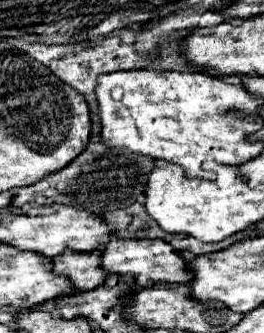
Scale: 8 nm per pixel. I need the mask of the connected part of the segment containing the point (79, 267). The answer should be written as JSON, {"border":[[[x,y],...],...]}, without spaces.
{"border":[[[67,251],[67,255],[59,255],[59,259],[53,259],[53,265],[55,265],[55,273],[67,275],[73,281],[73,285],[81,291],[97,289],[109,275],[101,267],[97,253],[75,255],[73,251]]]}

